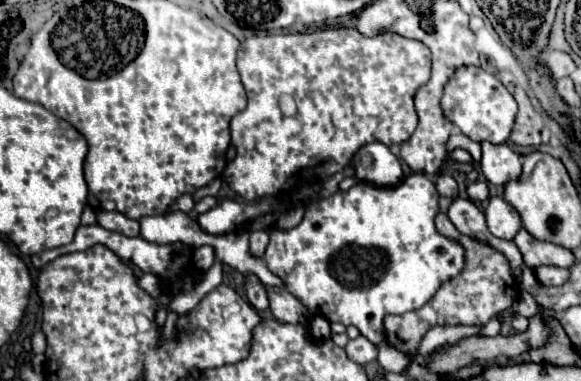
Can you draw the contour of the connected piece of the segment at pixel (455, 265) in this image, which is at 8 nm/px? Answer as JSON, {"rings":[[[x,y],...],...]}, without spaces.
{"rings":[[[410,174],[394,188],[356,184],[346,192],[308,204],[302,222],[292,230],[272,230],[264,262],[272,274],[282,278],[284,288],[292,292],[310,312],[320,312],[330,322],[356,326],[372,344],[382,342],[382,318],[386,314],[404,314],[422,308],[436,290],[460,274],[466,254],[460,242],[438,234],[434,216],[438,214],[436,186],[422,174]]]}

